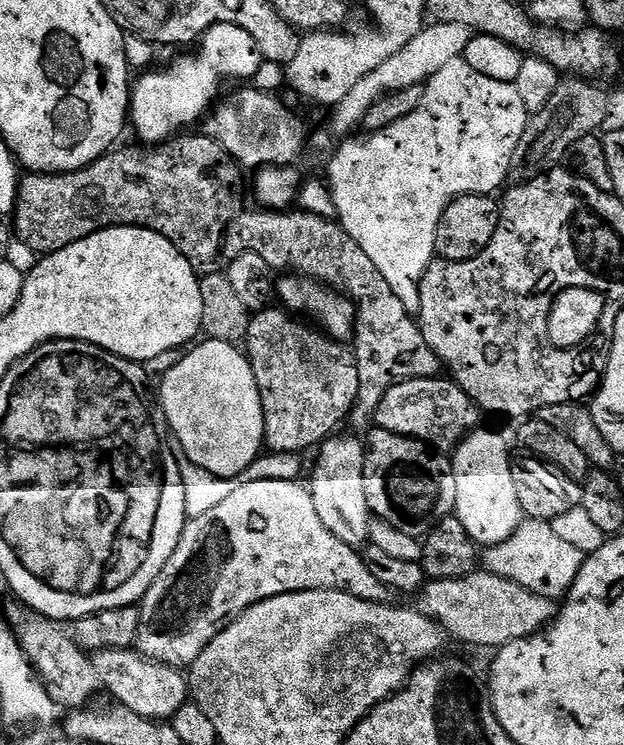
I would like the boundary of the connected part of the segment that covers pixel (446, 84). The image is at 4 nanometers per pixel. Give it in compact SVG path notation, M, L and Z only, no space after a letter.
M463 58L455 60L424 85L422 102L418 102L414 114L406 114L402 122L371 133L368 141L345 139L328 164L332 194L320 181L306 180L301 185L299 207L319 217L337 218L386 278L390 290L398 294L402 306L410 313L419 313L420 283L436 256L436 235L446 206L460 196L486 196L505 187L504 179L509 179L512 170L512 155L518 150L518 142L522 142L529 119L515 84L494 82L494 78L478 74Z

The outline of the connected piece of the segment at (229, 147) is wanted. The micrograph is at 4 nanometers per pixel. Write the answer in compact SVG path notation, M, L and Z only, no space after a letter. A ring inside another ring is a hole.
M248 88L242 91L238 96L237 106L221 103L215 107L215 110L203 121L203 135L213 138L224 150L226 150L243 169L258 170L262 167L291 167L301 156L306 146L306 136L308 130L305 122L294 114L284 103L278 99L266 94L262 90ZM244 120L248 120L250 126L244 128Z

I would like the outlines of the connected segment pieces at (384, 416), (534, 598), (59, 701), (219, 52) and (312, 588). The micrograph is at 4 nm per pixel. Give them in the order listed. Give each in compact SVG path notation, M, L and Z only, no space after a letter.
M415 376L413 380L404 380L401 384L395 384L386 392L376 411L374 424L375 427L385 428L399 436L405 436L411 440L420 440L433 449L452 450L469 432L476 431L481 423L480 419L482 419L480 409L472 401L470 394L466 394L466 390L457 386L455 380L441 378L440 376L427 376L426 378Z
M477 570L468 576L453 580L428 580L423 592L419 593L419 600L418 611L439 624L451 639L453 636L464 644L473 644L476 648L492 648L491 650L505 648L510 642L543 632L558 611L556 600L547 600L545 596L539 596L526 590L524 586L518 586L518 582L510 582L487 570Z
M12 602L8 608L8 620L11 631L16 633L16 640L26 654L36 675L44 684L50 698L60 710L75 710L87 708L97 699L96 691L101 691L102 685L98 678L98 670L94 670L92 656L85 652L67 631L64 632L57 621L51 620L41 612Z
M216 24L209 32L205 32L202 43L195 49L193 56L184 56L181 60L173 62L169 68L161 72L148 70L143 73L140 81L133 83L130 88L130 128L136 131L136 136L141 145L159 146L166 140L171 140L177 134L183 133L190 124L203 121L209 115L210 109L217 103L216 95L220 92L220 83L224 76L241 76L248 80L260 72L262 57L254 38L242 30L242 26L229 24Z
M250 482L234 490L220 505L214 506L202 518L188 520L184 533L170 554L170 562L162 566L162 574L144 595L140 609L140 625L135 647L147 660L165 664L171 668L187 670L192 663L240 617L258 602L275 596L291 596L306 592L345 592L354 598L362 598L375 604L385 603L390 593L374 574L370 574L368 563L357 549L340 538L334 538L330 530L318 518L314 510L314 498L303 483Z

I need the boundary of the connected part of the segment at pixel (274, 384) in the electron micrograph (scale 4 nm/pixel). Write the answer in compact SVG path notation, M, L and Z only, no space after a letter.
M269 306L255 313L248 322L246 355L252 363L254 378L262 398L264 442L273 452L303 453L303 448L315 449L337 431L340 423L349 419L358 398L358 366L355 355L343 343L315 327L299 324L291 311L280 306Z

